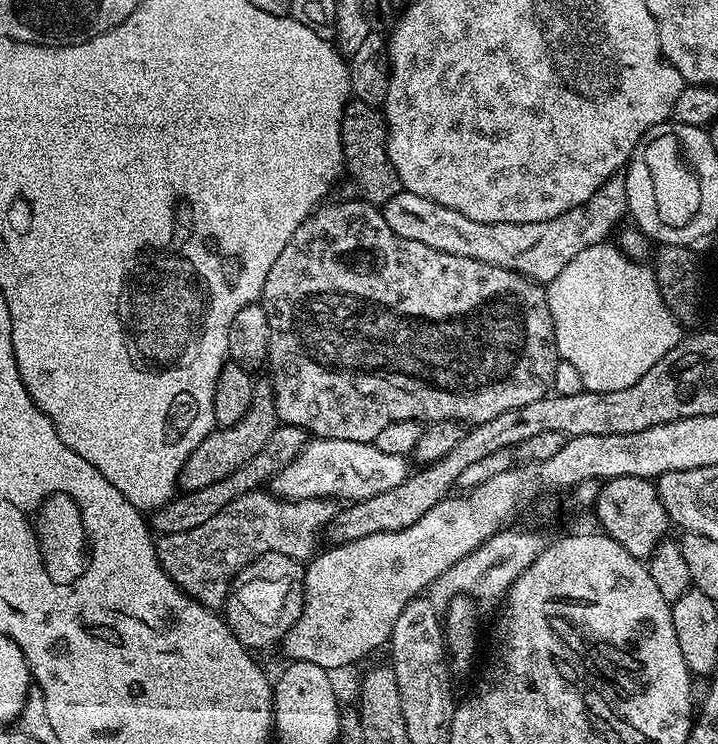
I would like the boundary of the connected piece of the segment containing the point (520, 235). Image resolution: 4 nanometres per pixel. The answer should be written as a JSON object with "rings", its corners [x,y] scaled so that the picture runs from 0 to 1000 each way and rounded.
{"rings":[[[865,233],[850,238],[822,267],[811,272],[811,277],[799,277],[788,282],[788,288],[777,288],[777,293],[766,293],[760,298],[660,298],[660,293],[649,293],[649,288],[627,282],[627,277],[616,277],[599,266],[561,255],[533,274],[532,284],[543,309],[571,325],[589,325],[621,341],[666,347],[705,363],[724,366],[748,379],[767,379],[777,374],[777,368],[783,368],[783,358],[788,358],[799,341],[811,341],[811,336],[822,331],[843,327],[851,319],[847,316],[859,310],[868,300],[866,293],[870,294],[876,286],[870,239]]]}

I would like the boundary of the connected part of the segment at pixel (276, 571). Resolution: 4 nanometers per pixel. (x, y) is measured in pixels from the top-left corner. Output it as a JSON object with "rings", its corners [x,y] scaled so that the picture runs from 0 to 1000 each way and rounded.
{"rings":[[[373,742],[348,755],[323,778],[309,827],[341,871],[358,874],[379,871],[383,866],[386,870],[396,853],[412,840],[423,823],[423,765],[419,754],[398,745]]]}

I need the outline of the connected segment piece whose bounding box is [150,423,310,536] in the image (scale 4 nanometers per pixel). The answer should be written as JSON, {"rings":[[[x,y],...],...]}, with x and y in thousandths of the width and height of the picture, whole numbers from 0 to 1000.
{"rings":[[[391,569],[376,589],[376,594],[370,594],[368,605],[352,618],[343,621],[343,626],[326,632],[326,637],[315,637],[315,642],[309,642],[309,648],[298,648],[294,653],[281,653],[281,659],[247,664],[231,680],[210,690],[209,708],[213,716],[223,720],[253,718],[253,712],[270,712],[270,707],[281,707],[281,702],[298,696],[298,691],[305,691],[308,685],[315,685],[315,680],[320,680],[320,675],[326,675],[326,669],[337,669],[337,664],[358,660],[364,653],[372,652],[379,641],[390,636],[398,626],[404,626],[404,621],[409,621],[409,616],[415,616],[415,610],[423,603],[423,598],[429,595],[430,590],[430,582],[423,581],[415,573]]]}

